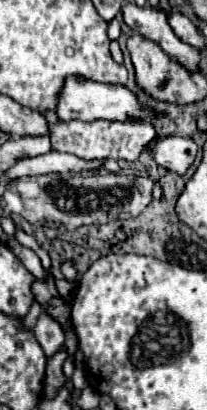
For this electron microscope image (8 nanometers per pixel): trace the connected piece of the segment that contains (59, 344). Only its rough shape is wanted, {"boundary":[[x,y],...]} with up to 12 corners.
{"boundary":[[45,312],[33,332],[47,358],[63,348],[65,332]]}

